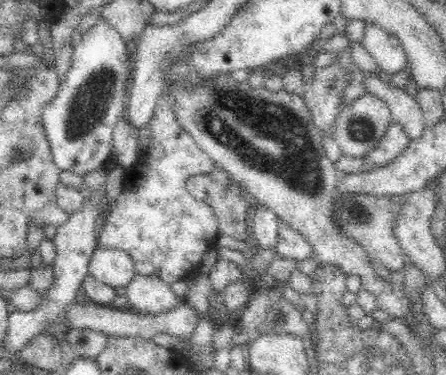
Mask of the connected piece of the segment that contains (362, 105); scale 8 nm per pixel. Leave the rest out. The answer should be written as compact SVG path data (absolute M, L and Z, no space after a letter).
M365 93L340 111L333 129L332 139L340 148L342 155L364 157L366 153L375 149L375 145L383 139L383 135L385 135L391 122L391 112L387 104L376 95Z

